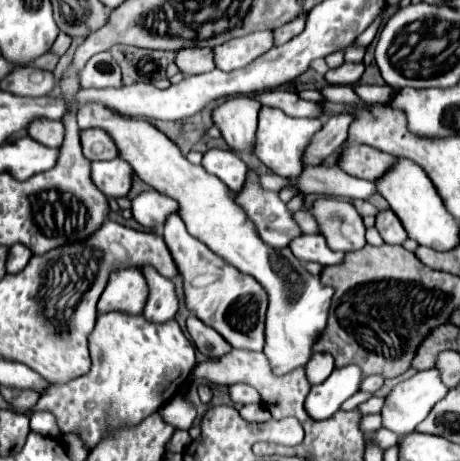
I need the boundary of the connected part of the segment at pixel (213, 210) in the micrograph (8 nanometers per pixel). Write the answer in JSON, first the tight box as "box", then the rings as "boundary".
{"box":[78,104,334,374],"boundary":[[[86,104],[78,108],[78,126],[80,130],[106,130],[106,134],[110,134],[114,144],[118,146],[118,158],[126,160],[132,166],[134,174],[148,186],[152,186],[160,194],[174,198],[180,204],[180,218],[194,238],[204,242],[228,264],[236,266],[244,274],[254,276],[264,286],[270,298],[270,306],[266,314],[266,346],[262,352],[266,354],[274,374],[288,374],[294,368],[306,366],[312,356],[312,344],[326,328],[334,290],[330,286],[324,286],[316,276],[310,276],[304,270],[302,262],[294,258],[288,248],[274,250],[266,246],[256,234],[254,224],[230,196],[228,186],[216,176],[208,174],[202,166],[190,164],[182,156],[180,148],[148,120],[114,114],[102,104]]]}

